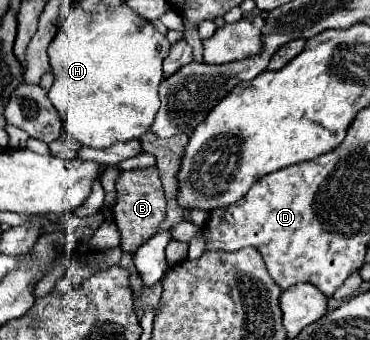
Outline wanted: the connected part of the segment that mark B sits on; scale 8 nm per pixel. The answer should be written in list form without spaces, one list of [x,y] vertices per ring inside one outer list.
[[[157,167],[121,171],[117,183],[117,203],[113,205],[113,217],[121,231],[121,249],[133,253],[159,229],[159,223],[165,219],[165,197],[163,187],[157,175]]]

